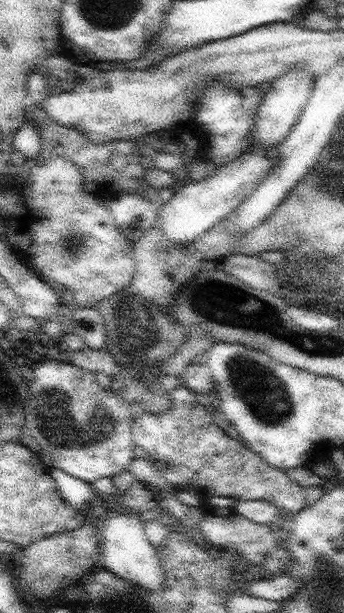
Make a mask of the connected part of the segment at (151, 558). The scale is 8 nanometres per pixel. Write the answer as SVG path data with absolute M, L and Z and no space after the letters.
M106 510L101 524L101 552L104 554L105 569L123 581L147 589L149 593L163 591L165 585L165 569L160 563L156 548L145 535L146 522L134 513L119 513Z

